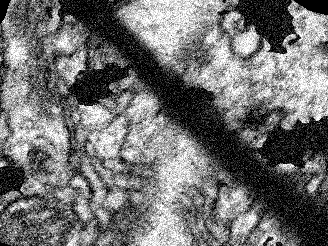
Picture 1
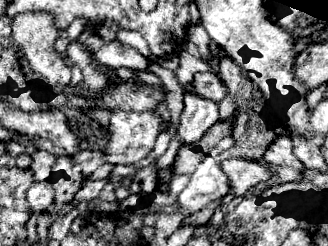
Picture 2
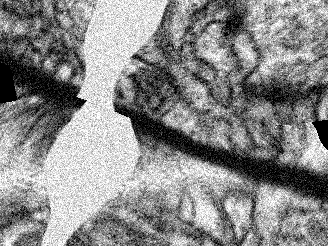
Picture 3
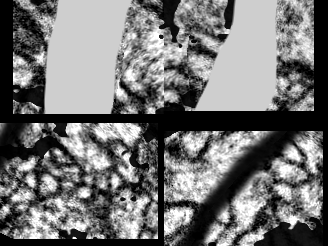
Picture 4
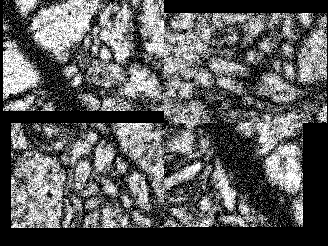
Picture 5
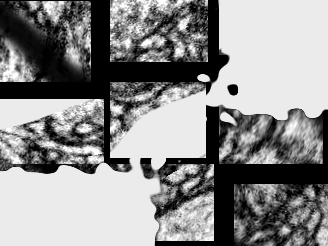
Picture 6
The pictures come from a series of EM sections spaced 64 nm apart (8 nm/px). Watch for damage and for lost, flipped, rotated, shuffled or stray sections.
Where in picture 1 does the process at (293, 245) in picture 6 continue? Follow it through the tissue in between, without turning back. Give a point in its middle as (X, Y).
(243, 227)

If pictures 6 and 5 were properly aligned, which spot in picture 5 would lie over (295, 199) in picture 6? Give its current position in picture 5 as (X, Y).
(84, 212)

